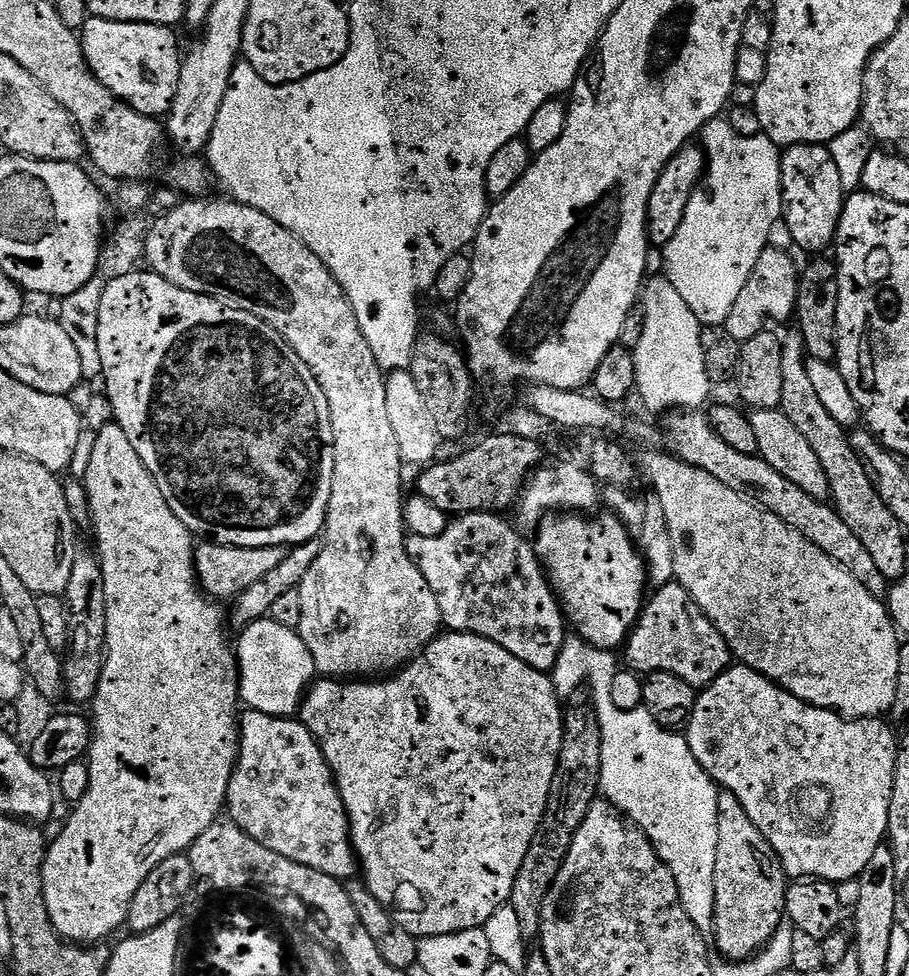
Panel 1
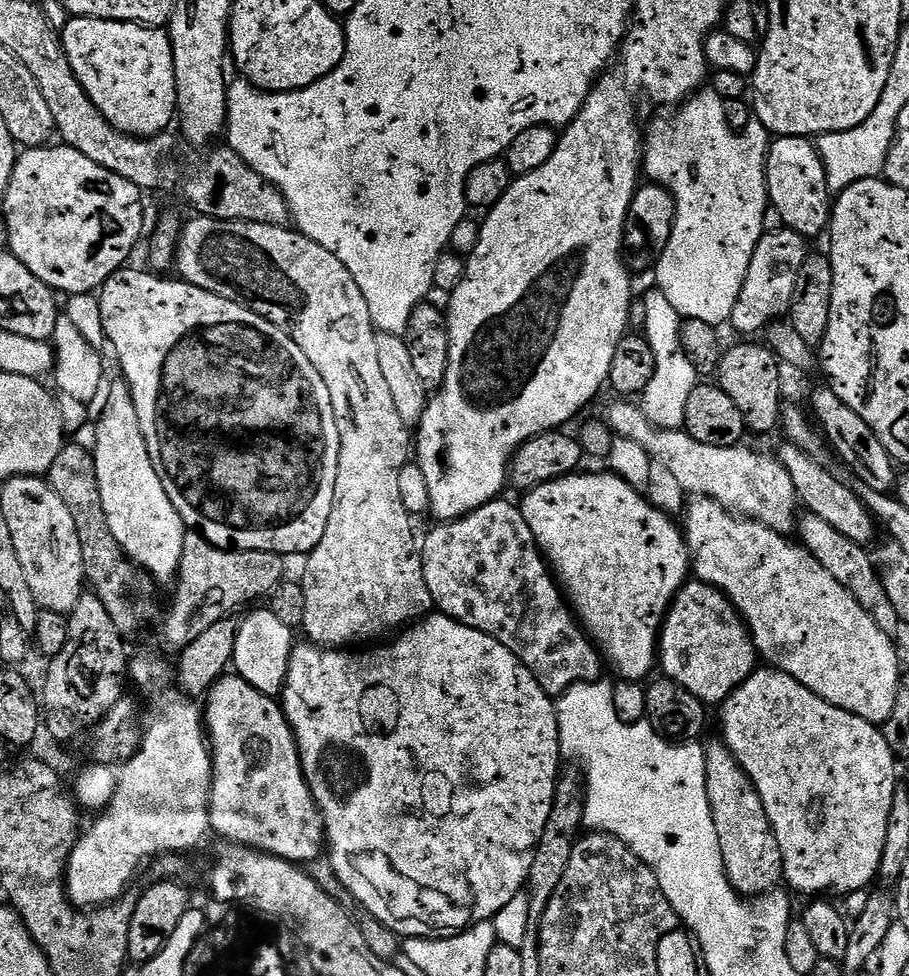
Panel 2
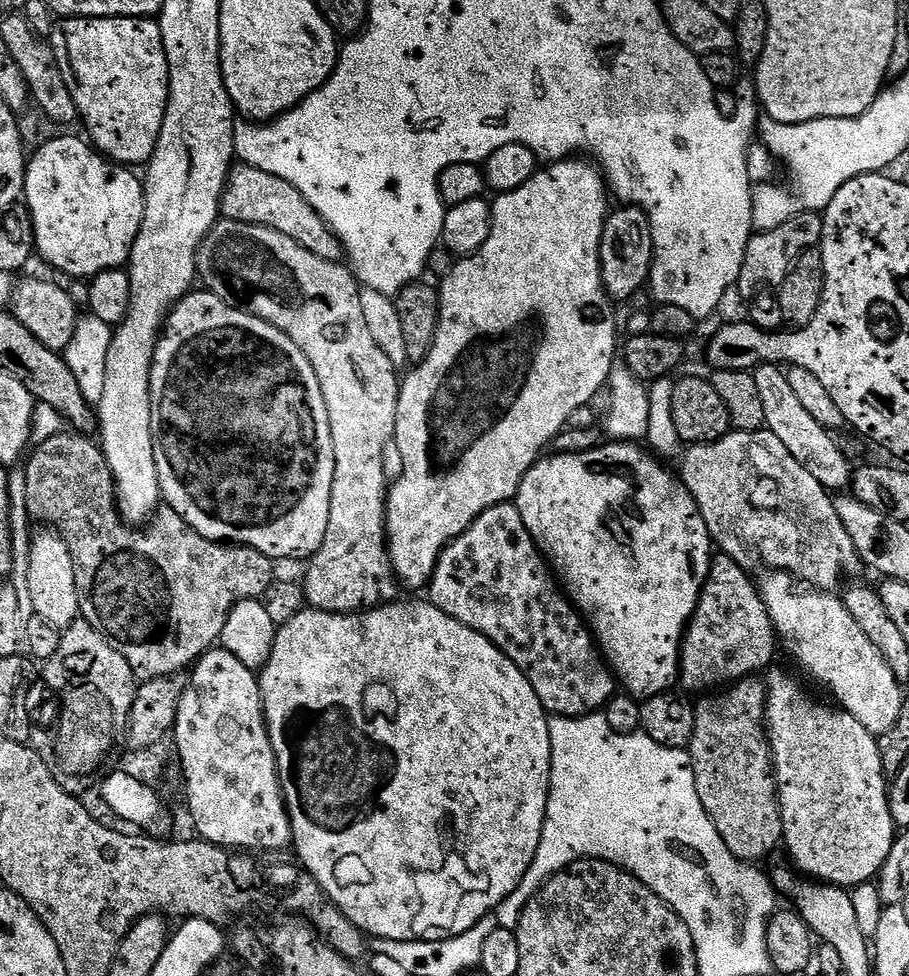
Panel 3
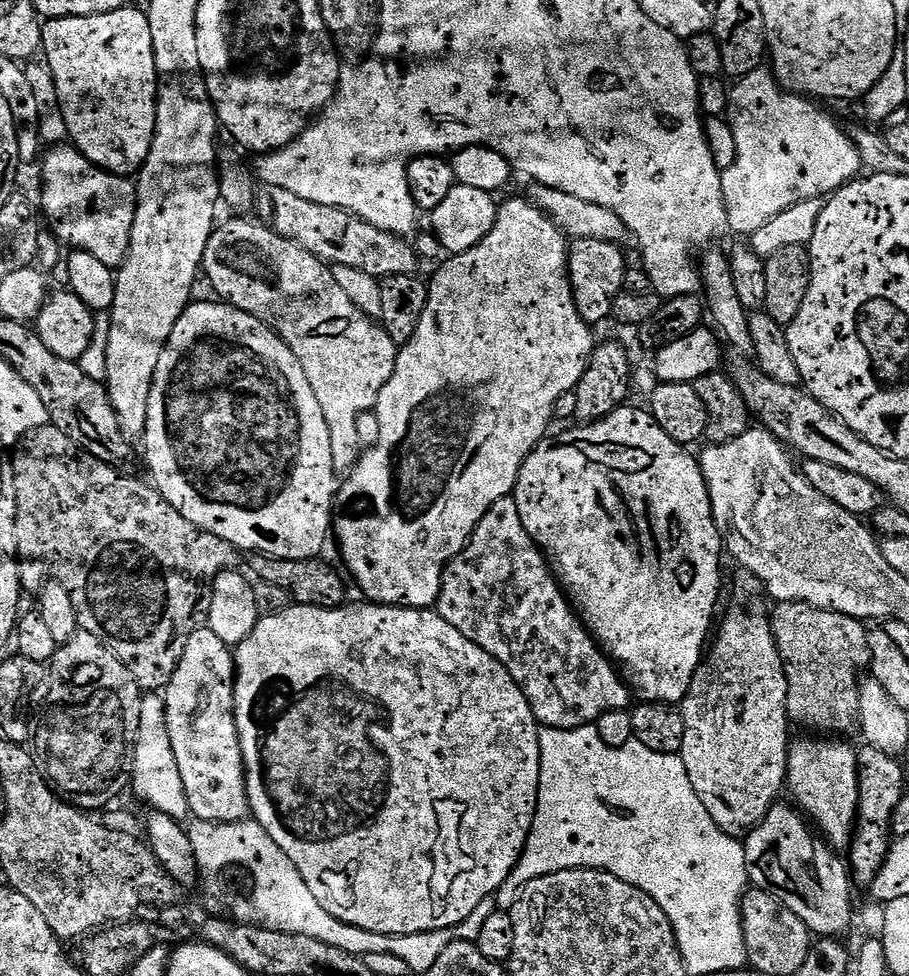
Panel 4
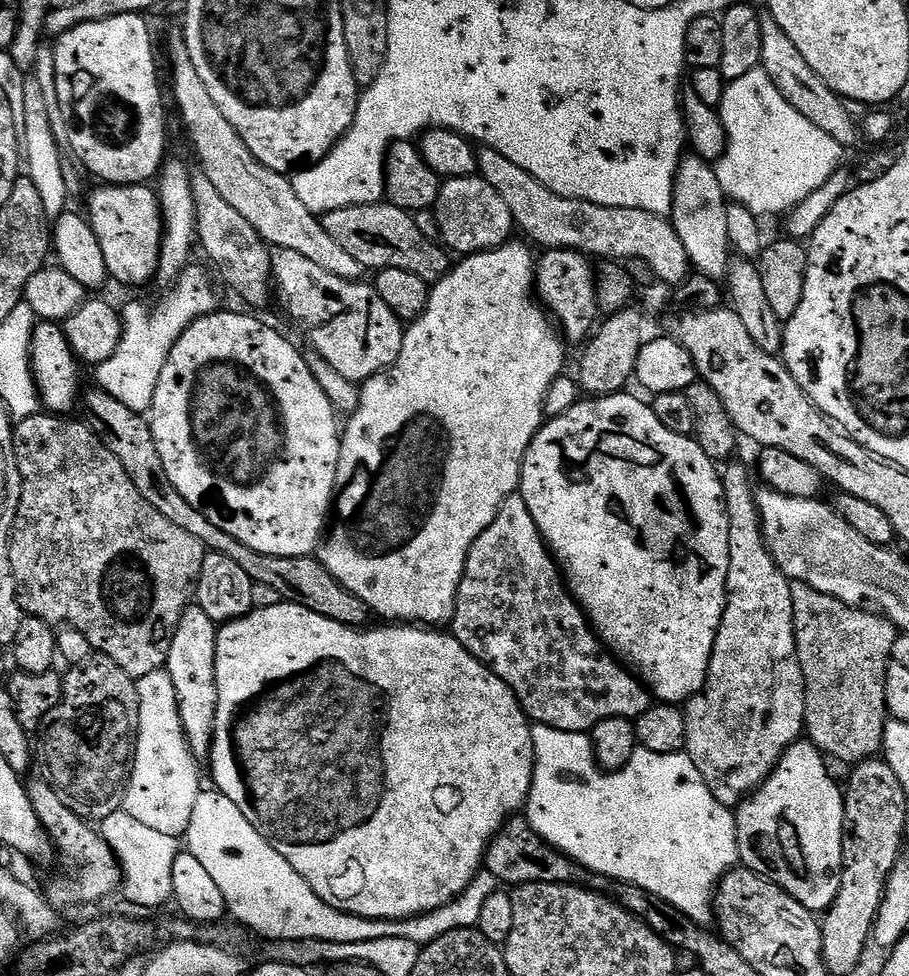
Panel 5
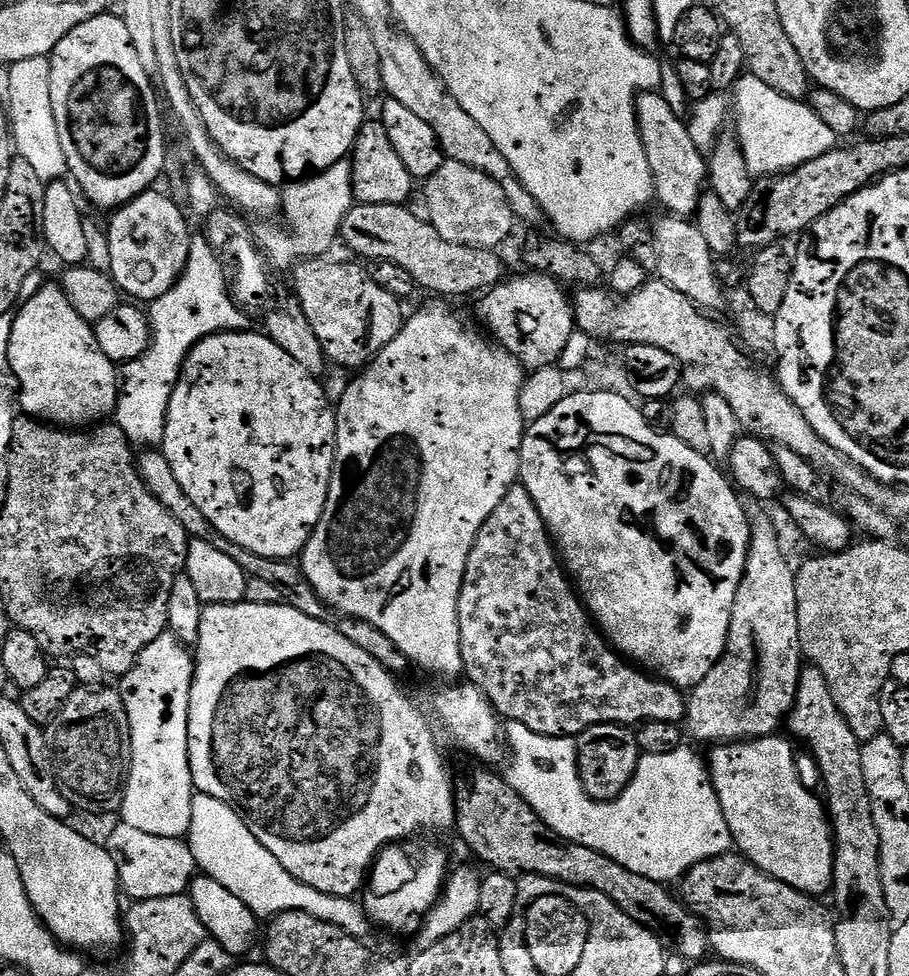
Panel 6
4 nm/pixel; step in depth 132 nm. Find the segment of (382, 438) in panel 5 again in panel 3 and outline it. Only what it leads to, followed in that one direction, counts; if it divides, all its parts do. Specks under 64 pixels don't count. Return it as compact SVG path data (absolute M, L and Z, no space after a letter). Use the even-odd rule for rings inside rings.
M565 158L552 163L547 166L541 167L536 173L528 179L525 184L518 186L518 190L513 192L499 193L491 201L492 206L492 229L490 234L486 238L486 242L477 252L473 252L471 256L465 256L457 259L453 263L452 268L448 272L448 275L443 277L439 281L438 291L440 293L440 321L436 327L436 333L434 334L434 342L430 346L430 350L426 354L426 358L419 361L415 365L416 368L408 377L403 377L400 386L400 397L398 398L398 408L396 410L396 434L394 437L394 447L402 454L402 476L397 480L391 481L388 489L388 527L386 529L386 539L388 541L388 556L392 559L392 571L395 572L397 581L401 585L404 584L408 588L420 588L423 589L425 585L431 581L434 570L436 569L436 563L440 557L440 551L449 544L452 540L456 540L468 527L483 514L487 508L493 508L496 504L502 504L511 501L517 490L520 489L520 483L524 481L524 475L534 465L537 460L541 459L544 447L548 443L555 441L559 437L560 433L567 428L567 419L570 418L570 414L574 410L577 410L580 406L586 406L592 404L595 401L595 396L599 394L600 387L602 389L609 383L609 376L611 374L611 366L618 358L618 340L616 344L616 316L612 313L612 307L614 307L613 301L610 299L606 289L604 289L604 279L602 278L602 270L600 269L600 243L602 242L602 234L604 233L604 224L608 220L610 215L610 207L608 208L608 196L610 200L610 189L606 183L606 176L603 171L591 159L588 160L576 160L580 158Z

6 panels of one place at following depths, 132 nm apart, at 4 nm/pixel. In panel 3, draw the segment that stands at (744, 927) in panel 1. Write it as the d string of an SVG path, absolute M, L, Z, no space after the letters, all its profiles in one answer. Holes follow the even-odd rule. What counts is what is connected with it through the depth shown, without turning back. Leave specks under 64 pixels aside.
M760 678L740 679L731 686L725 687L725 692L721 690L713 691L711 694L701 695L695 701L696 717L694 718L694 734L692 735L692 743L690 745L690 755L692 757L692 769L694 770L694 782L698 786L698 798L702 798L702 806L706 810L706 814L710 814L710 818L714 822L714 826L718 830L718 834L722 834L722 842L726 842L726 846L730 850L730 854L734 854L740 860L745 862L760 862L763 856L768 856L777 847L781 847L784 838L784 819L780 816L780 798L776 795L776 777L772 766L772 749L768 742L768 734L766 731L766 713L768 711L768 689L765 681Z

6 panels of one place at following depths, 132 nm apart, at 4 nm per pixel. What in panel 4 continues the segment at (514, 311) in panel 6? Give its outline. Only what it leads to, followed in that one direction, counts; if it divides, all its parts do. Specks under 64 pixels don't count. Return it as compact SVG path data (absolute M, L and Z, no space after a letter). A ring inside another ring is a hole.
M598 238L571 241L568 250L568 277L578 312L590 326L597 326L616 311L616 299L624 291L624 275L630 267L630 261L624 257L624 250L621 245L599 241Z

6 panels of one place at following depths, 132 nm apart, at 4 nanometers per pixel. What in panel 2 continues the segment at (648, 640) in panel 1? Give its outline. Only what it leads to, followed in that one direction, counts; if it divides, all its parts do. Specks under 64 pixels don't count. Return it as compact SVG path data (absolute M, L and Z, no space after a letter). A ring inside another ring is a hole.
M690 580L675 596L658 641L663 675L689 690L706 706L722 704L758 666L756 644L740 613L724 593L709 584Z

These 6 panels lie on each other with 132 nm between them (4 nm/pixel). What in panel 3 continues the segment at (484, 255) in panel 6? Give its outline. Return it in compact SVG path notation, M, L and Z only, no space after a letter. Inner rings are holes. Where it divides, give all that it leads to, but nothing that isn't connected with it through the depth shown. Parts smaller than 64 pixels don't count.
M237 163L228 171L224 192L220 195L220 214L225 220L239 224L261 224L278 234L298 242L306 250L318 254L323 260L339 261L342 245L332 227L314 210L310 202L292 184L252 164Z

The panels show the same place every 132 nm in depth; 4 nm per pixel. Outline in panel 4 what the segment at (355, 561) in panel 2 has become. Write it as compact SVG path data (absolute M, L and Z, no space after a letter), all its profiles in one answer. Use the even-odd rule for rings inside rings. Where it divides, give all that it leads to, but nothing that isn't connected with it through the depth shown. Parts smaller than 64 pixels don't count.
M232 218L219 225L213 231L210 242L206 246L203 275L208 275L212 288L225 304L242 310L254 318L258 318L276 333L280 339L290 346L294 358L302 362L302 370L306 370L306 378L310 378L310 386L314 386L314 394L326 418L330 430L332 453L337 473L347 473L355 466L362 451L358 438L358 420L363 412L371 412L378 402L378 394L382 394L382 386L390 382L394 374L398 345L392 341L383 323L366 315L350 297L343 292L342 286L334 278L331 267L314 254L310 254L302 246L292 240L282 238L272 231L271 227L255 224L252 218Z

